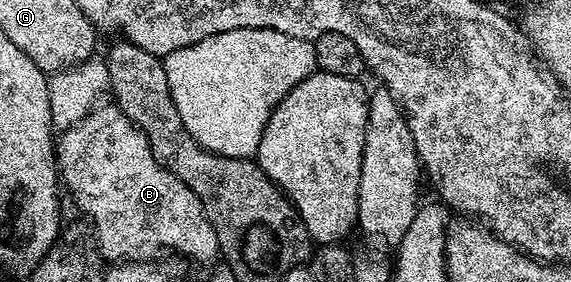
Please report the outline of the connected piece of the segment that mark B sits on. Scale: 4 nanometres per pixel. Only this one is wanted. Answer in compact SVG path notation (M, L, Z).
M96 105L95 109L77 124L73 124L69 129L62 131L57 138L55 157L57 159L57 173L62 185L65 187L66 193L68 190L68 192L75 197L75 206L84 214L80 215L93 227L93 233L99 247L99 252L108 263L118 264L124 260L129 262L154 263L156 260L163 260L159 258L169 257L170 254L180 254L181 257L192 258L195 262L211 262L214 258L218 259L220 257L219 245L217 244L217 232L213 232L213 224L209 224L209 220L203 211L201 200L197 200L195 193L193 193L176 174L169 172L156 160L153 154L153 148L149 148L149 140L145 138L138 127L132 124L129 120L129 116L119 110L117 105Z

